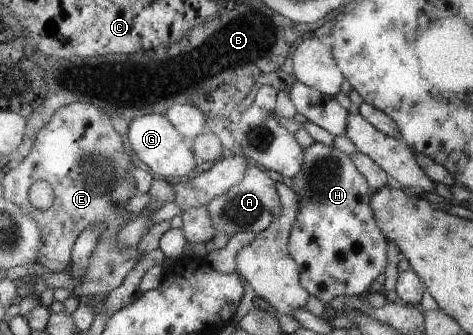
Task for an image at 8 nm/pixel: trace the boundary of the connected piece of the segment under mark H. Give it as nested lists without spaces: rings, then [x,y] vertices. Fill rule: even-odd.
[[[313,141],[309,147],[303,149],[303,167],[297,175],[291,177],[291,181],[289,189],[297,195],[299,209],[289,230],[287,253],[299,269],[301,287],[309,295],[317,297],[323,303],[324,309],[333,317],[333,309],[329,309],[331,299],[335,296],[366,295],[371,283],[378,275],[383,274],[387,265],[385,237],[375,225],[375,219],[369,207],[371,189],[363,175],[355,169],[348,155],[341,153],[332,145],[317,141]]]

